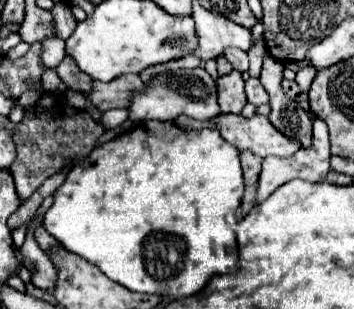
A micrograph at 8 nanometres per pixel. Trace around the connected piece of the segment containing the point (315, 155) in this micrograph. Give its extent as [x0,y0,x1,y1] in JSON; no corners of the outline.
[256,118,330,202]

